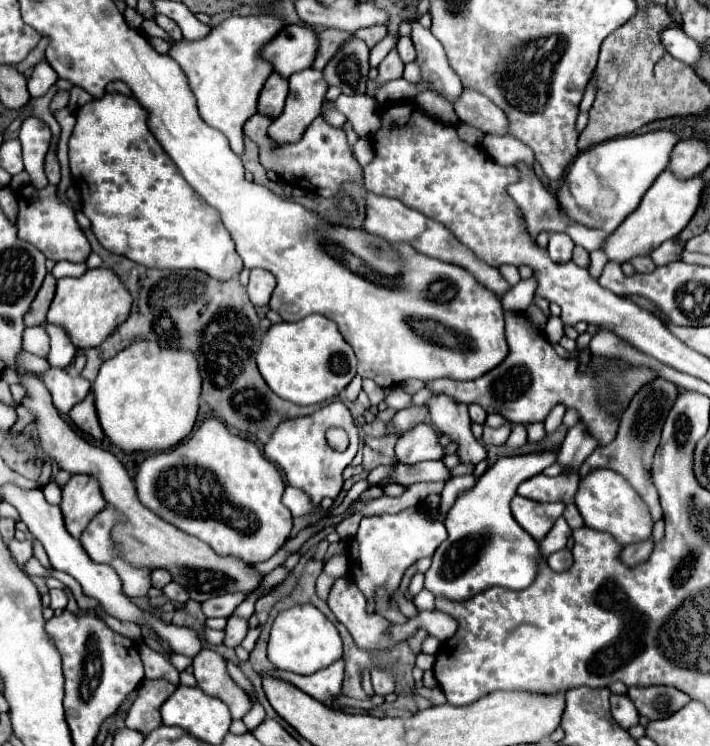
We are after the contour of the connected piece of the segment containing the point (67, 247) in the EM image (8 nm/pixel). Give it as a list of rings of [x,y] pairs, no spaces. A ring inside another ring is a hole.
[[[25,186],[17,190],[17,200],[19,200],[19,216],[17,216],[17,228],[19,228],[19,238],[33,244],[35,248],[39,248],[47,258],[61,262],[85,262],[87,256],[91,254],[91,246],[83,234],[83,230],[79,228],[77,220],[75,220],[75,212],[61,204],[55,196],[55,186],[47,186],[47,188],[33,188],[33,186]]]

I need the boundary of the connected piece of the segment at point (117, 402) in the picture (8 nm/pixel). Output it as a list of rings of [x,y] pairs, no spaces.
[[[133,342],[125,350],[121,350],[115,358],[105,360],[97,380],[93,382],[95,410],[103,434],[125,454],[133,452],[163,452],[179,444],[191,430],[199,410],[199,392],[201,392],[201,376],[197,370],[197,362],[185,350],[169,350],[161,348],[155,342]]]

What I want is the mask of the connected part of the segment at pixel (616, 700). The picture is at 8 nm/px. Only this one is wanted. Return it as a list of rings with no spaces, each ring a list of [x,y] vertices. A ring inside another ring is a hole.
[[[611,696],[611,714],[613,714],[615,722],[625,730],[635,726],[637,718],[639,718],[629,696]]]

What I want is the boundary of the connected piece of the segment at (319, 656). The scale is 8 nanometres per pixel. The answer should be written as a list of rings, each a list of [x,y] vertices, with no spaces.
[[[295,604],[287,610],[281,610],[273,620],[269,642],[267,642],[267,658],[279,670],[289,670],[295,674],[313,674],[319,668],[329,666],[337,658],[341,658],[341,638],[331,620],[311,604]]]

